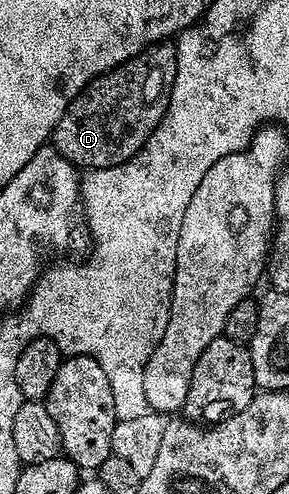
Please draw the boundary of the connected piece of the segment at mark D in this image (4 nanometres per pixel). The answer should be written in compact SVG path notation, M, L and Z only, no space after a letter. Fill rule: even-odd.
M176 46L148 48L112 72L100 85L94 86L79 105L72 108L71 114L62 119L54 131L52 146L58 155L78 169L118 167L124 160L133 158L161 124L176 79Z

